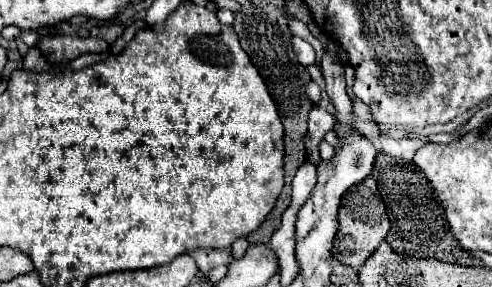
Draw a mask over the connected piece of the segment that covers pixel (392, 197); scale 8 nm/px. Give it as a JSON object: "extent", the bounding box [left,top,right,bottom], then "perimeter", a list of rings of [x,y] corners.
{"extent":[372,144,462,264],"perimeter":[[[408,144],[408,156],[392,156],[386,152],[378,152],[372,176],[378,180],[382,198],[388,208],[390,218],[390,232],[386,236],[386,242],[390,242],[396,250],[404,254],[412,254],[416,258],[436,258],[448,264],[462,262],[458,258],[458,242],[448,226],[448,220],[444,218],[444,208],[440,198],[436,196],[434,188],[430,186],[424,172],[412,162],[412,152],[418,150],[418,144]]]}

